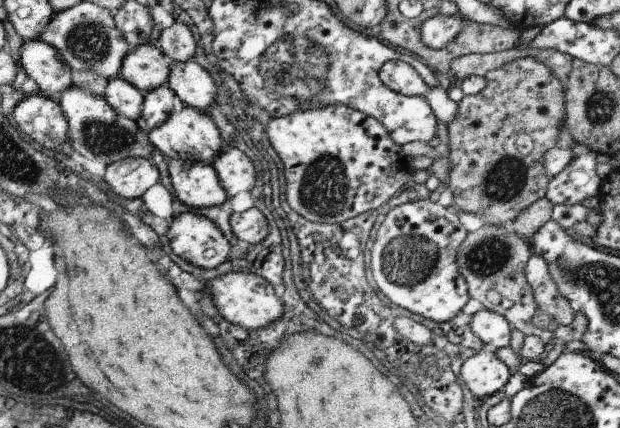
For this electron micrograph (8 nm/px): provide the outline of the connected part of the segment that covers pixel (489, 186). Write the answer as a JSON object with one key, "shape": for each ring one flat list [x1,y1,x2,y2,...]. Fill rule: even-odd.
{"shape":[[526,56,511,60,511,62,499,66,493,71,484,75,486,86,475,95,464,96,458,103,458,112,456,116,447,124,448,145,450,147,450,156,448,157,450,167,450,178,448,187,453,193,454,205,463,211,481,215,483,219,489,219,487,224,503,226,510,228,512,221,520,215,522,209,528,208,538,199,546,197,547,186,551,175,545,171,543,154,549,148,557,147,557,142,562,131,563,121,565,117,564,111,564,87,560,79,543,64,532,56]]}

